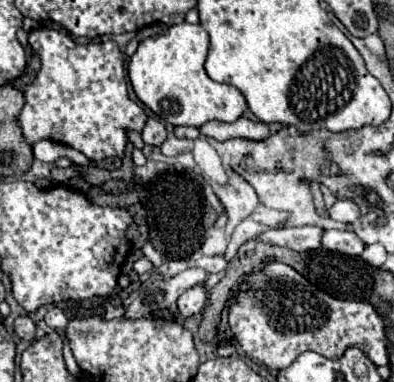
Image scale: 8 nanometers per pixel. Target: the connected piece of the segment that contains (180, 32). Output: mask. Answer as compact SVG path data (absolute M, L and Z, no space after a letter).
M189 22L175 24L167 32L143 40L139 44L137 52L129 60L129 80L131 80L131 86L137 94L137 98L171 126L195 126L195 128L199 128L211 120L235 122L237 118L241 118L243 112L247 110L247 102L235 86L217 84L207 76L207 72L205 72L207 48L209 48L209 34L205 32L205 28L201 24L189 24Z

